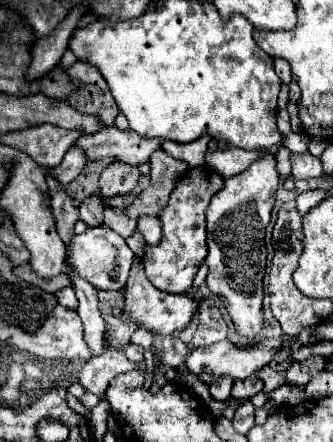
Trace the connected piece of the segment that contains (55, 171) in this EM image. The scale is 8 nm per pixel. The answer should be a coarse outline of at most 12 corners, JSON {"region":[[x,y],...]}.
{"region":[[70,148],[60,166],[46,170],[68,186],[84,168],[86,158]]}

